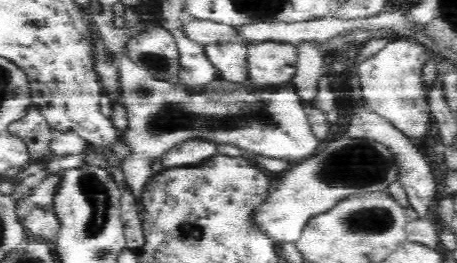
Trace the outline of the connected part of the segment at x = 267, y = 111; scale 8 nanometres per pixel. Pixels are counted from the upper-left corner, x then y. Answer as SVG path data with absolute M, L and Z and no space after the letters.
M124 47L124 55L119 57L113 63L113 65L115 75L117 75L117 80L119 81L119 94L121 96L123 107L125 108L126 118L128 119L128 124L126 124L126 127L123 128L124 133L122 133L122 141L124 141L123 144L126 145L128 149L130 149L130 155L128 155L128 157L124 157L124 159L121 160L120 167L122 167L122 173L125 177L126 187L128 187L130 194L132 194L132 198L134 198L134 204L136 204L137 214L141 224L144 223L143 193L146 191L148 182L154 175L152 171L152 165L154 165L156 161L160 161L160 159L172 151L172 149L178 148L184 145L184 143L190 143L190 141L198 141L199 143L210 143L211 145L216 146L232 145L232 147L241 149L242 151L251 151L252 155L259 154L270 158L283 158L294 161L300 161L304 158L308 158L310 155L315 154L322 147L322 141L316 137L315 133L311 130L310 123L308 122L305 112L303 111L303 103L297 97L296 90L293 86L256 86L256 84L250 81L246 81L244 83L235 83L224 80L222 77L212 81L210 84L196 88L186 86L179 82L172 84L171 82L168 82L164 79L157 79L156 77L149 76L146 72L146 69L142 69L142 67L138 67L138 65L134 65L134 63L130 62L128 55L126 55L126 47Z

